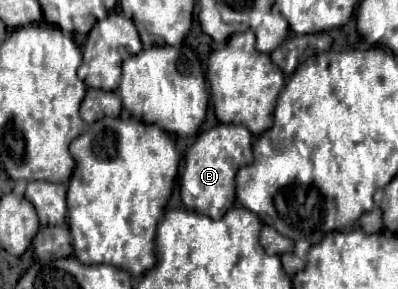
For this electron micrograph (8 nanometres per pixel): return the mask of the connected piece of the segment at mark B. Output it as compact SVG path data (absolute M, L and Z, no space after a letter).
M218 124L212 130L202 132L190 146L184 158L184 174L180 178L180 196L184 206L194 208L214 220L220 220L224 212L234 206L236 172L252 162L252 134L240 124Z

